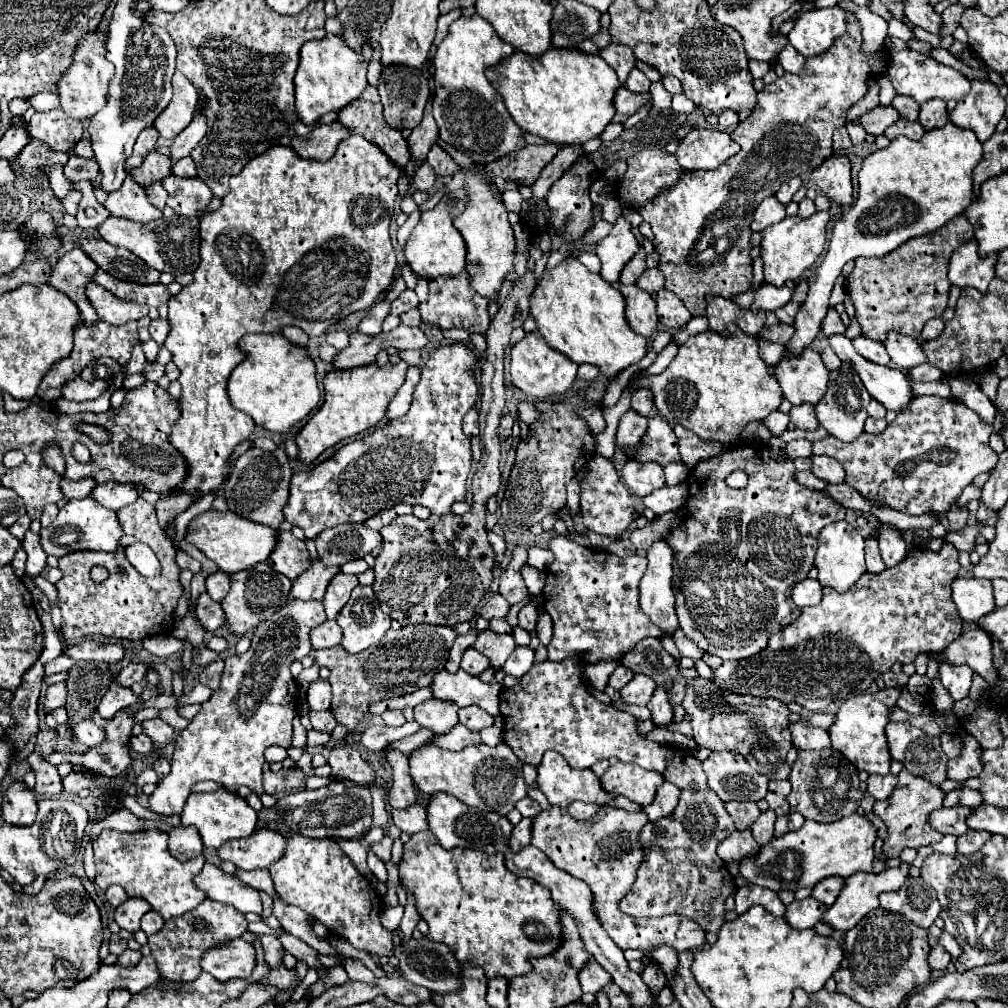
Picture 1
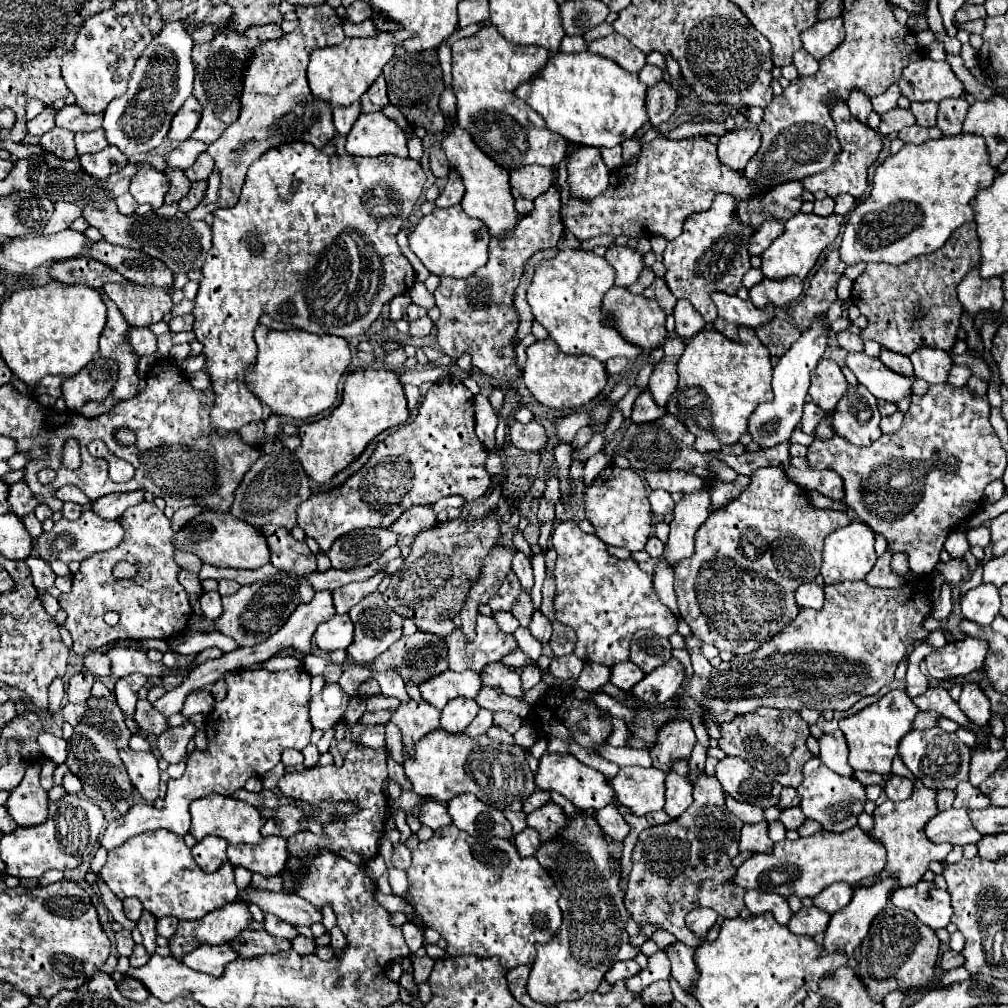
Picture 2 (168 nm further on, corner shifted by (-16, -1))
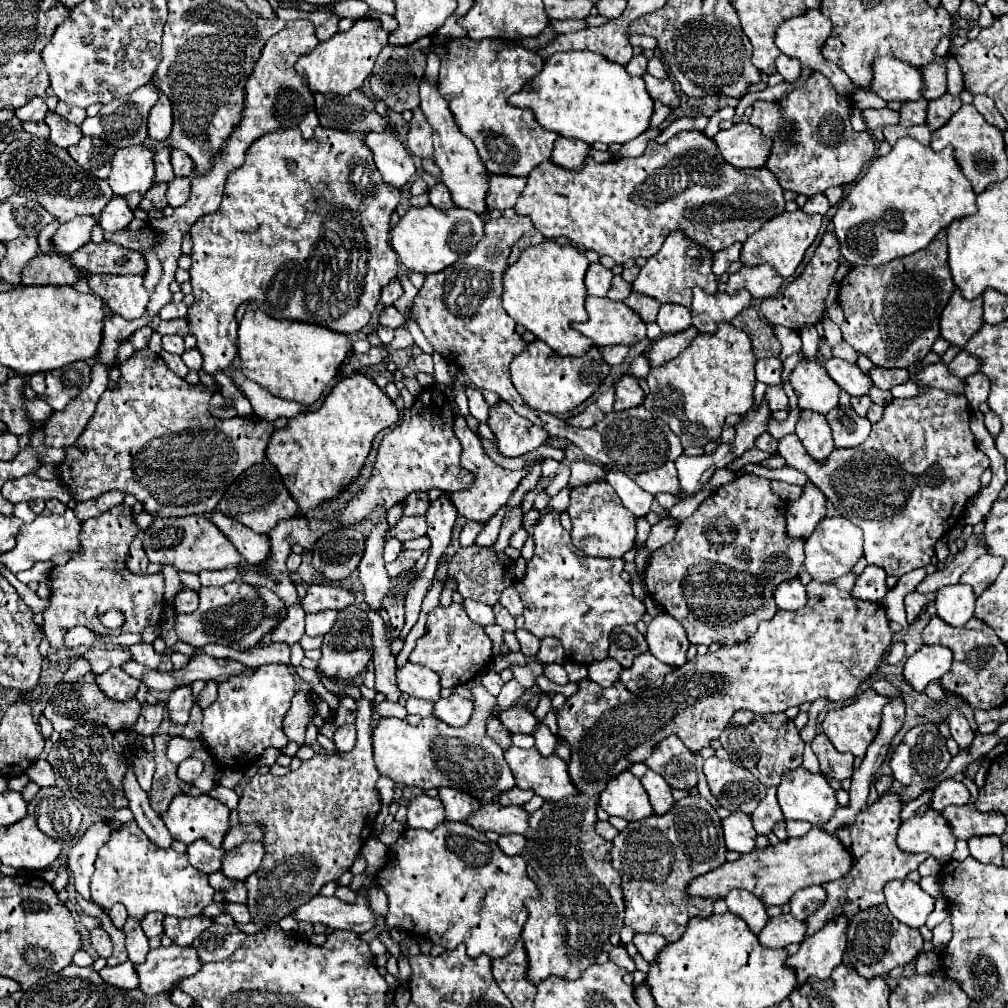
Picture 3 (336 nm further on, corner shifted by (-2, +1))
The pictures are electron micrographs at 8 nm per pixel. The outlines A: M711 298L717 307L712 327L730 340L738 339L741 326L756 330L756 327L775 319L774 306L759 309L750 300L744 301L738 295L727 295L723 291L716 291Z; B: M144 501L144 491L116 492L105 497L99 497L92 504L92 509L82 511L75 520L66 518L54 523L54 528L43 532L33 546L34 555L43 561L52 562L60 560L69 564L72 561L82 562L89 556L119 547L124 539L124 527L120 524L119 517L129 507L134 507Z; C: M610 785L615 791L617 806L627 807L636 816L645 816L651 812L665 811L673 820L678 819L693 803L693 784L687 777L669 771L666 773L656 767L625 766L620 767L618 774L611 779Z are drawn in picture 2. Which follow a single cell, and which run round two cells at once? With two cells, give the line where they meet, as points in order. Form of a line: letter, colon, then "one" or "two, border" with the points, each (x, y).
A: one
B: two, border (91, 509), (101, 517), (118, 519)
C: two, border (667, 773), (664, 780), (663, 809)

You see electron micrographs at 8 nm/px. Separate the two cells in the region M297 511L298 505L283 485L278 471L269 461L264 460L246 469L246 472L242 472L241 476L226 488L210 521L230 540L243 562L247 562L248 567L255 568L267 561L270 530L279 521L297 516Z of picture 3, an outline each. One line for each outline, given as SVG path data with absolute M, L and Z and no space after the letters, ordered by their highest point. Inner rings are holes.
M267 460L258 462L246 469L246 472L242 472L241 476L226 488L217 508L227 517L263 535L269 534L279 521L290 520L297 516L298 511L298 505L283 485L278 471Z
M218 508L213 511L210 521L230 540L248 567L255 568L267 561L270 549L268 534L255 533L245 525L239 524L239 521L224 515Z

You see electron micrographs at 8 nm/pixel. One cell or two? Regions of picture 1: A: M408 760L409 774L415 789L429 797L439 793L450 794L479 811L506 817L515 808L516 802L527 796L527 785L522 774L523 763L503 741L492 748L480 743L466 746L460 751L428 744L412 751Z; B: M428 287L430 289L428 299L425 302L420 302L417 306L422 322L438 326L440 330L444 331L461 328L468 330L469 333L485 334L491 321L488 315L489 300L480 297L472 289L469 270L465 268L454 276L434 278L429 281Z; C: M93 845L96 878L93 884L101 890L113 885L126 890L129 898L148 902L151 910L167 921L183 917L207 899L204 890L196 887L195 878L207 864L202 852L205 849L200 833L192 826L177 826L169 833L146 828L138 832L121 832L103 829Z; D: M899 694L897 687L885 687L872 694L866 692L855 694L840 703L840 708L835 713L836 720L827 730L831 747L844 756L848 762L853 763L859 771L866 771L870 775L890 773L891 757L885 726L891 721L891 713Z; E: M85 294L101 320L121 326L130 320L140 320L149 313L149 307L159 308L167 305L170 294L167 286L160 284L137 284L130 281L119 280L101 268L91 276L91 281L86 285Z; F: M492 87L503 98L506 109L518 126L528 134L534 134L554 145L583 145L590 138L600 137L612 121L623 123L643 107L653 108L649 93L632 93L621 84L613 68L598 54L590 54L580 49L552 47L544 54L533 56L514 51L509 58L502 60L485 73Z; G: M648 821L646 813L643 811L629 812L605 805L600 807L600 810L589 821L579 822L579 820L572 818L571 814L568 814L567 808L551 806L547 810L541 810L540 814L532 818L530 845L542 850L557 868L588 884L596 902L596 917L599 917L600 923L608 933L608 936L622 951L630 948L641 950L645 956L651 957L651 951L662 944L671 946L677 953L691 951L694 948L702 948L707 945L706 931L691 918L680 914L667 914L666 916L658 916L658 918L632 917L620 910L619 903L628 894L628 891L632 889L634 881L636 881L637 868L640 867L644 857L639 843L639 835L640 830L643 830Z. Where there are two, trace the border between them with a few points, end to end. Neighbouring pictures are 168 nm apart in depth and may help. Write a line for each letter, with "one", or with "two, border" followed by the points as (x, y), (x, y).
A: one
B: one
C: two, border (169, 833), (167, 848), (177, 859), (184, 861), (201, 855)
D: one
E: two, border (91, 281), (95, 281), (122, 299), (149, 306)
F: two, border (622, 84), (615, 92), (613, 98), (615, 109), (613, 120)
G: one

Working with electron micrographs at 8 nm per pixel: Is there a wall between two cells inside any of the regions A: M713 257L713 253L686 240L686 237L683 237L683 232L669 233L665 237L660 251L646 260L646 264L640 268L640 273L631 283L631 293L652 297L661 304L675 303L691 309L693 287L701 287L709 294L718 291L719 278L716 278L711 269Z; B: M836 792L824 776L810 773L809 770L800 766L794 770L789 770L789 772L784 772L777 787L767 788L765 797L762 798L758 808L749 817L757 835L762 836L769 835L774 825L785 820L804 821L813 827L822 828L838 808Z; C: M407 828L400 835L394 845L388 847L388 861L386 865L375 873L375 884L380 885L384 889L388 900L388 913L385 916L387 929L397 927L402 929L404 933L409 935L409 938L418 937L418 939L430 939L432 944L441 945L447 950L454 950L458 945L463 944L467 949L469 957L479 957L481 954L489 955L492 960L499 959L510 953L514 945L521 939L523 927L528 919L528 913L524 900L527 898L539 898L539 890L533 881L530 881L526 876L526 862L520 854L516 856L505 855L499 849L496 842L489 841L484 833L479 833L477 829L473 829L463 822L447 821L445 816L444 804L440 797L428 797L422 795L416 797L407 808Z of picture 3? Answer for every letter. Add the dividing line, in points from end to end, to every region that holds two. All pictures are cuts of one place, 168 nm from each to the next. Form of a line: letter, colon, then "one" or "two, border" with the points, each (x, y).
A: one
B: two, border (777, 787), (776, 797), (785, 819)
C: two, border (445, 820), (431, 830), (408, 827)

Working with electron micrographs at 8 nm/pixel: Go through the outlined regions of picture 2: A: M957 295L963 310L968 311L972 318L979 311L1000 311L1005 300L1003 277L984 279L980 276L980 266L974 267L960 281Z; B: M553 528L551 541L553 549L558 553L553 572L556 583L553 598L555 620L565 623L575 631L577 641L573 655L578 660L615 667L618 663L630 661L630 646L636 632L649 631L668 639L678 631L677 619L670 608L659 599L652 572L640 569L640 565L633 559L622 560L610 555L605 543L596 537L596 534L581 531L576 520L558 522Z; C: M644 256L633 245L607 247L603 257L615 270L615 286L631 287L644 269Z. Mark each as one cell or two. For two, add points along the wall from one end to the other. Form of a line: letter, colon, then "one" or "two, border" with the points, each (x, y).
A: one
B: one
C: one

